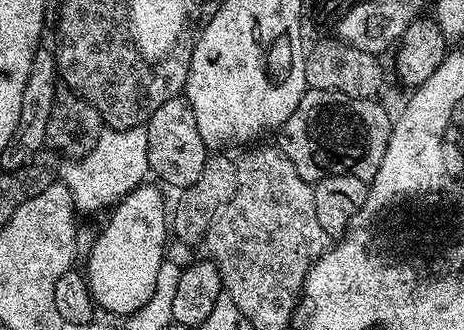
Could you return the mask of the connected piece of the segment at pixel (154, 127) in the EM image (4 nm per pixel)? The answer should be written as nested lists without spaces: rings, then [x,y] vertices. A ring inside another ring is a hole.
[[[175,97],[164,101],[150,120],[144,124],[148,133],[148,161],[150,170],[159,175],[170,187],[185,189],[191,187],[200,177],[208,158],[208,148],[200,137],[200,128],[196,126],[196,113],[184,97]]]

